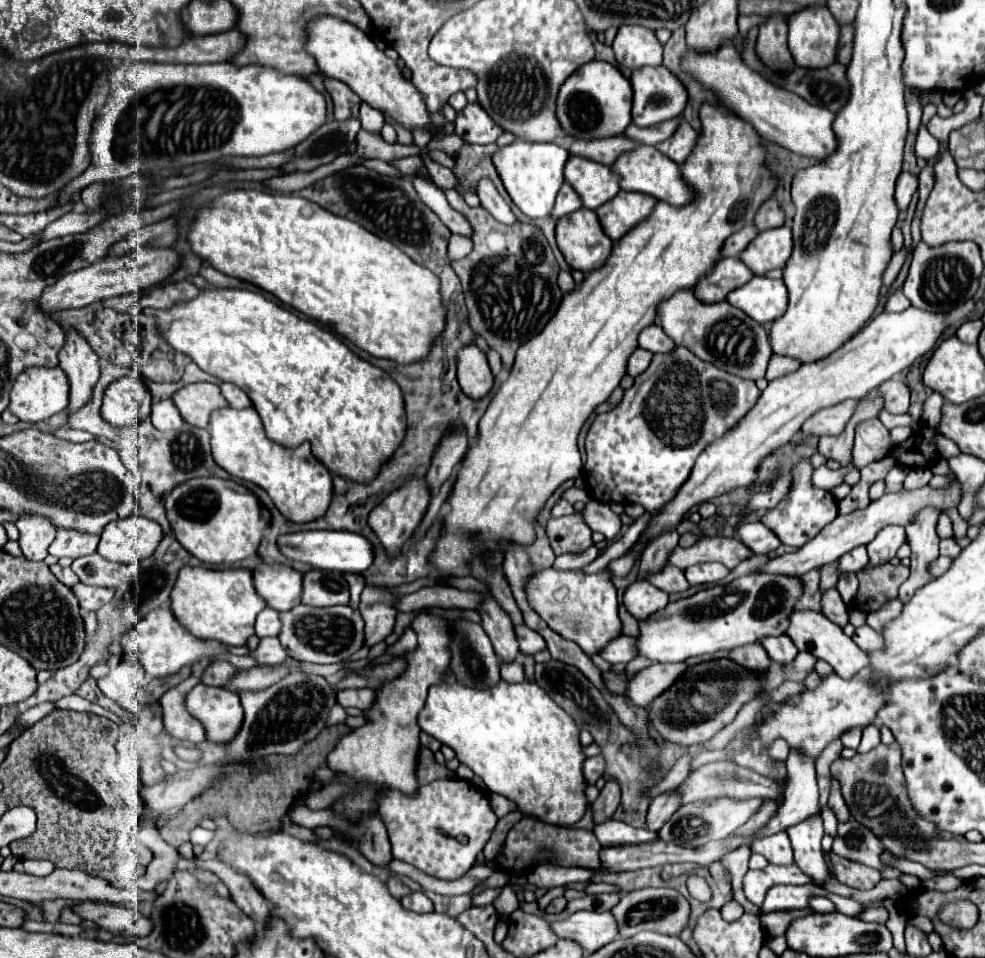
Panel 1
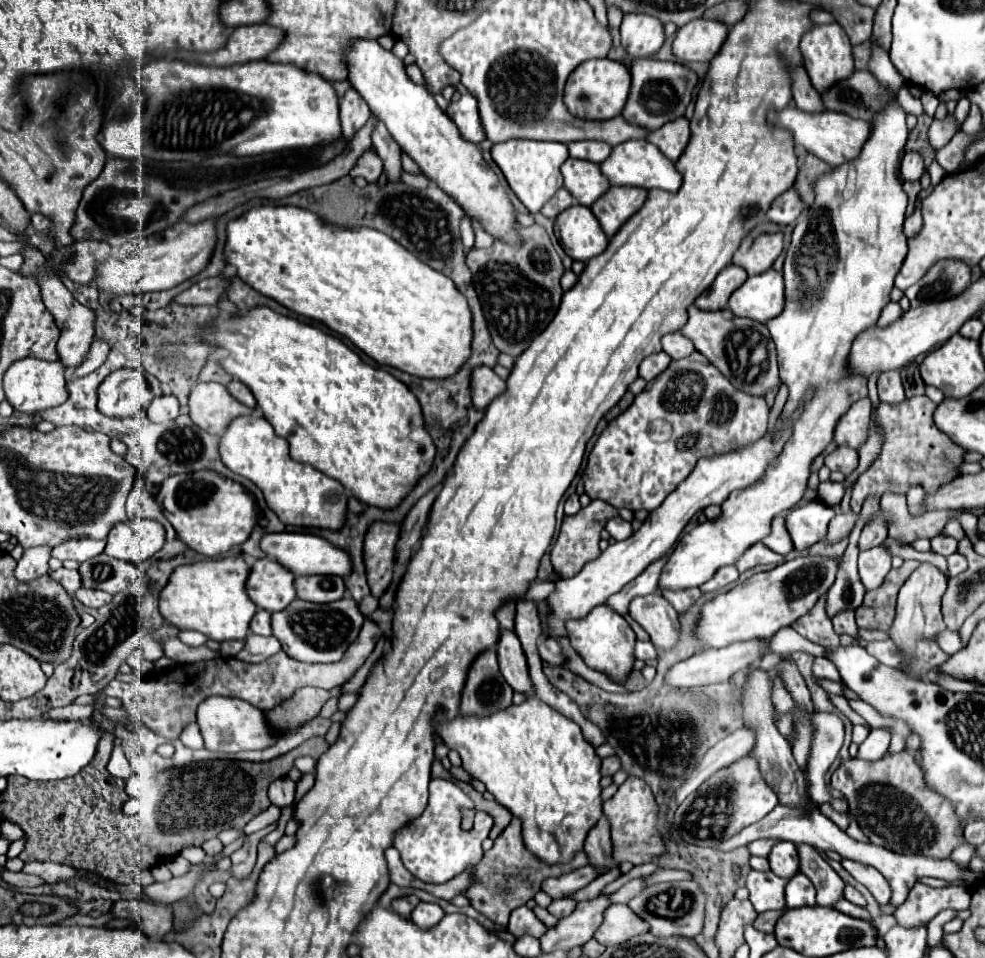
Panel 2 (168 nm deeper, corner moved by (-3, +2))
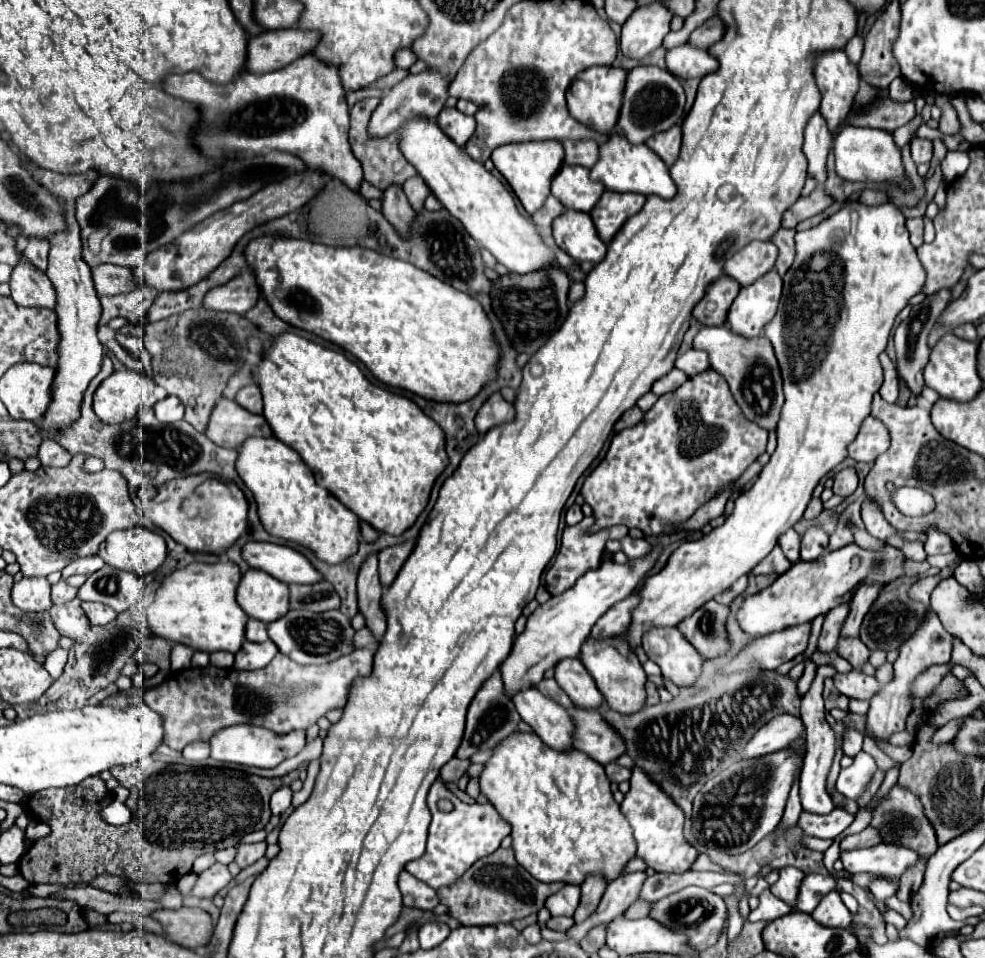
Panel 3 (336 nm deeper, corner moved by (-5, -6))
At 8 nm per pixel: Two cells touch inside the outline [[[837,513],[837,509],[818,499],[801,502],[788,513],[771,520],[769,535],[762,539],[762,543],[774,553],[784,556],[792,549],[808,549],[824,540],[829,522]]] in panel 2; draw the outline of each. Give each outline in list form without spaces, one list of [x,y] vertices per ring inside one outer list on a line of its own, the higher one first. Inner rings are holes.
[[[820,500],[801,502],[786,513],[785,523],[794,549],[805,550],[824,540],[829,522],[837,509]]]
[[[782,513],[774,517],[771,520],[769,535],[762,539],[763,545],[774,553],[779,555],[786,555],[794,549],[793,542],[791,542],[791,536],[788,535],[788,531],[785,523],[786,513]]]

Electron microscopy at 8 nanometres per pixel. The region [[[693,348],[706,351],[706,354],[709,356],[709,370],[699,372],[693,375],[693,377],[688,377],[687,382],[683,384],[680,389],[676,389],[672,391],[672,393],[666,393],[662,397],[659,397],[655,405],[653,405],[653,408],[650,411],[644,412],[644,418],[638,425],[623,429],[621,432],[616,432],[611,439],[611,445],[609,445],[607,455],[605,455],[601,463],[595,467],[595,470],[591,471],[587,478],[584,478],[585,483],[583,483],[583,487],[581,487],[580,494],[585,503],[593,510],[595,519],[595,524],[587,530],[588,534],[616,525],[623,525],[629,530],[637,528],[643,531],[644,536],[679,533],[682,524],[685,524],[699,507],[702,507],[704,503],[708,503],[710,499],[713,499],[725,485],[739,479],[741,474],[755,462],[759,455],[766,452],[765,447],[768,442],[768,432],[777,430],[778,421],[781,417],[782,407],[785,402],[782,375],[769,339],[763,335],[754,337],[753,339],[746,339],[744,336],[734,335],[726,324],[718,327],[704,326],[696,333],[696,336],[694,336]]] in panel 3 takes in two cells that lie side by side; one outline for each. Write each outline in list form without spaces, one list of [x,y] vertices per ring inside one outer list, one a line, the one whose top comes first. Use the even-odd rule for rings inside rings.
[[[726,324],[718,327],[704,326],[694,336],[693,348],[706,351],[710,369],[725,378],[745,418],[753,420],[753,423],[767,432],[777,430],[785,399],[782,375],[769,339],[763,335],[753,339],[734,335]]]
[[[709,368],[707,371],[699,372],[693,375],[693,377],[688,377],[687,382],[683,384],[680,389],[676,389],[672,391],[672,393],[666,393],[662,397],[659,397],[655,405],[653,405],[653,408],[650,411],[644,412],[644,418],[638,425],[623,429],[621,432],[616,432],[611,439],[611,445],[609,445],[607,455],[605,455],[601,463],[595,467],[595,470],[591,471],[587,478],[584,478],[585,483],[583,483],[583,487],[581,487],[580,494],[585,503],[593,510],[595,519],[595,524],[588,528],[587,533],[592,534],[616,525],[623,525],[629,530],[637,528],[643,531],[644,536],[679,533],[682,524],[685,524],[699,507],[702,507],[704,503],[708,503],[710,499],[713,499],[725,485],[739,479],[741,474],[755,462],[759,455],[766,452],[767,438],[767,430],[762,429],[757,423],[753,423],[753,420],[745,418],[745,415],[741,412],[741,408],[739,408],[739,405],[735,402],[733,394],[731,394],[729,384],[726,383],[725,378],[722,378],[717,371]]]

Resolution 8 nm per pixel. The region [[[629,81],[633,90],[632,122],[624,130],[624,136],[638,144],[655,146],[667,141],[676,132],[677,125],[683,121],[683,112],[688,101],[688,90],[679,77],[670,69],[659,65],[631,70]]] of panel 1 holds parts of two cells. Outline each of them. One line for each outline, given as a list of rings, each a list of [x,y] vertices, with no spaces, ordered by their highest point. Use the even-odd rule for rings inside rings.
[[[664,65],[647,66],[633,69],[631,72],[629,81],[631,81],[633,90],[633,107],[631,109],[633,123],[641,127],[650,127],[683,116],[688,101],[688,90],[675,73]]]
[[[683,116],[675,117],[659,125],[650,127],[641,127],[636,123],[631,122],[624,130],[624,136],[631,138],[632,141],[638,144],[655,146],[663,141],[667,141],[673,133],[676,132],[677,125],[683,121]]]

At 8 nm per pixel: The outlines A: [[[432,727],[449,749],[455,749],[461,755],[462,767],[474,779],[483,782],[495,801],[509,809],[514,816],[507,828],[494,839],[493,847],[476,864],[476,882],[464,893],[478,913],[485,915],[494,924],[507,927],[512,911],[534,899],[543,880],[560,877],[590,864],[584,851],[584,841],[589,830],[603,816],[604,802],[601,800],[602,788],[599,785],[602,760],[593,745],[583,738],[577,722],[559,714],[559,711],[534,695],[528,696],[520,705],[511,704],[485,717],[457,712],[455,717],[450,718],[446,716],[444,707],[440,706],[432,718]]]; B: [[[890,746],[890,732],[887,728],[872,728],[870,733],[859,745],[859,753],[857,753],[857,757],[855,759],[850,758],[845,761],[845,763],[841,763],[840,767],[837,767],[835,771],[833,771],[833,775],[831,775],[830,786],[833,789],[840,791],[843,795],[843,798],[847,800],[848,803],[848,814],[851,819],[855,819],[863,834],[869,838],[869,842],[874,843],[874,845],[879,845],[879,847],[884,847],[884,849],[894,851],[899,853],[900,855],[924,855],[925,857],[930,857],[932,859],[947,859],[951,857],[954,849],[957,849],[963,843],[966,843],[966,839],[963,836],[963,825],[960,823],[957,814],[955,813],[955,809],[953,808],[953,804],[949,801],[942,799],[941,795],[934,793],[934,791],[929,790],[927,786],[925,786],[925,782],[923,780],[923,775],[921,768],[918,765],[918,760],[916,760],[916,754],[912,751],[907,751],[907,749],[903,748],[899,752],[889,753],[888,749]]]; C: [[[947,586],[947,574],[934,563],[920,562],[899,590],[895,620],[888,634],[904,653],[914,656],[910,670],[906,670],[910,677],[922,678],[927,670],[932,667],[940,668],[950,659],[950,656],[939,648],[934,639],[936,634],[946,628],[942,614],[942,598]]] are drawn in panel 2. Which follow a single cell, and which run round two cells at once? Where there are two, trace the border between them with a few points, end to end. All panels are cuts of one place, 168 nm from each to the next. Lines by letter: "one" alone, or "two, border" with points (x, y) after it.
A: two, border (514, 816), (521, 822), (524, 844), (547, 863), (566, 862), (581, 847), (583, 848)
B: two, border (887, 753), (874, 760), (856, 758)
C: one

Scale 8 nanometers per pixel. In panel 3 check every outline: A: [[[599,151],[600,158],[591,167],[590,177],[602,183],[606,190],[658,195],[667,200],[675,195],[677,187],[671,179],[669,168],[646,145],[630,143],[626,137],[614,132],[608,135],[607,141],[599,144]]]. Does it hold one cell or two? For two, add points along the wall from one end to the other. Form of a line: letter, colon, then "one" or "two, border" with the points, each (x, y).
A: one

